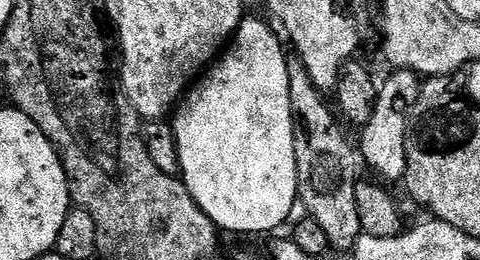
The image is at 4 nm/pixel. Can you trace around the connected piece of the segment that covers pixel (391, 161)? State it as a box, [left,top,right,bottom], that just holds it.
[357,70,421,181]

